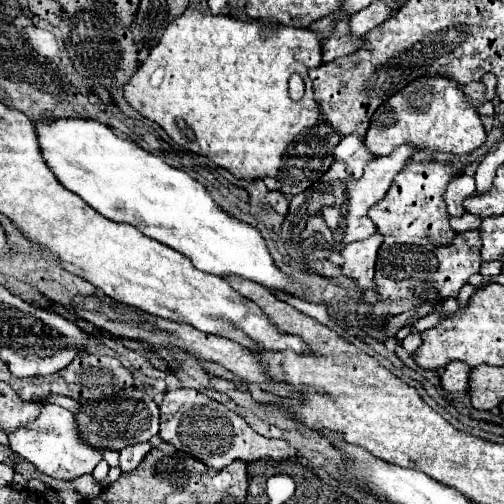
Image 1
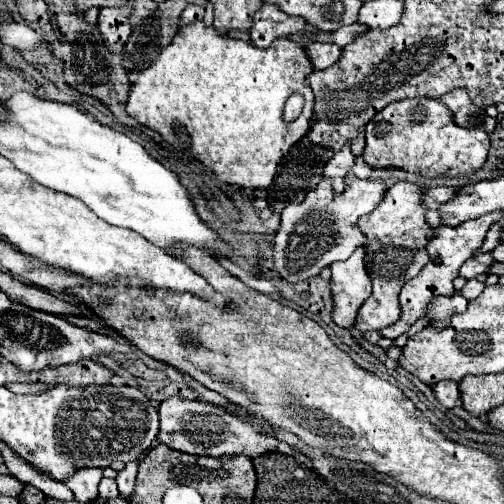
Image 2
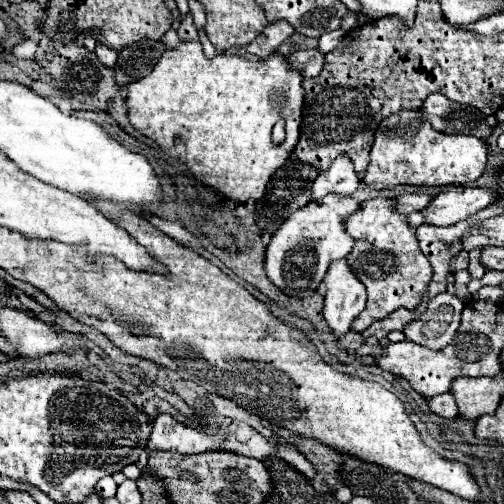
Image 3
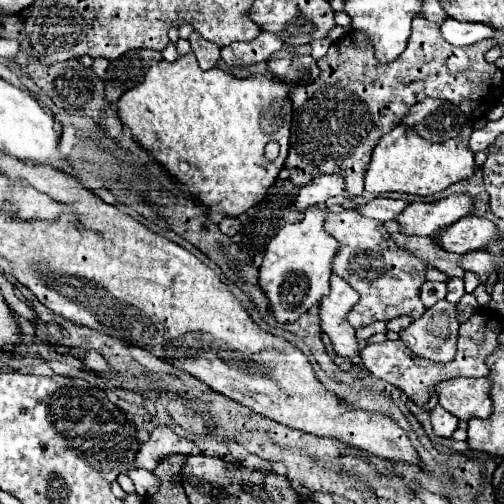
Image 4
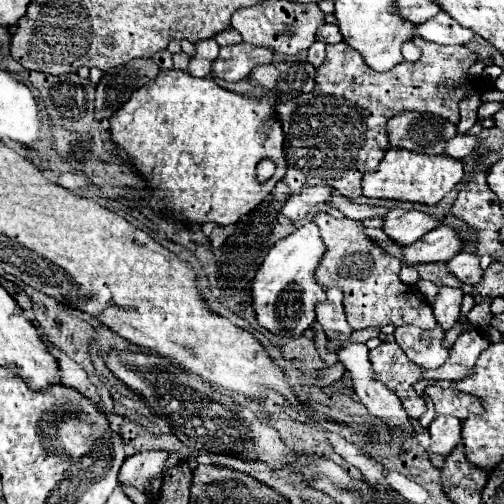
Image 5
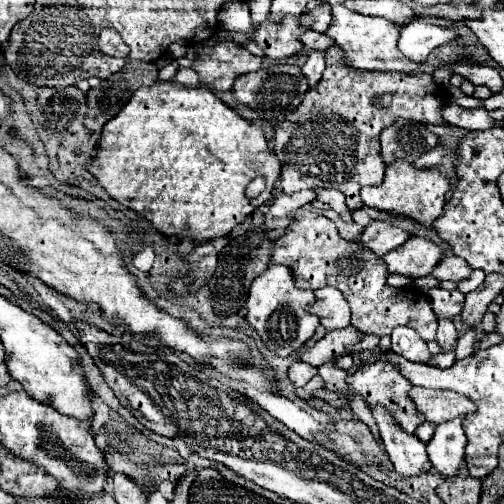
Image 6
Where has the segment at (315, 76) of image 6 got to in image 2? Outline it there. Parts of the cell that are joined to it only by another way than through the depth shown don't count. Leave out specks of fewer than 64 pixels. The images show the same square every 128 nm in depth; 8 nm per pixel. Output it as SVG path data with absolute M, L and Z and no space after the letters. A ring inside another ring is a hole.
M348 24L348 26L342 26L338 30L332 32L332 42L340 48L344 48L346 44L350 44L356 36L360 36L362 32L366 32L366 26L362 24Z

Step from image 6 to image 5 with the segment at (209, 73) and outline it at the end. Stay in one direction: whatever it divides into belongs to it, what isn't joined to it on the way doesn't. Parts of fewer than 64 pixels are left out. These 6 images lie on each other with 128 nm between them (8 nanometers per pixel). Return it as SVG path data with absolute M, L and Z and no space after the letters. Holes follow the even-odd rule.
M236 44L236 46L224 46L220 48L218 58L212 62L212 74L226 80L226 82L238 82L248 76L248 72L256 66L270 64L272 62L272 50L252 44Z

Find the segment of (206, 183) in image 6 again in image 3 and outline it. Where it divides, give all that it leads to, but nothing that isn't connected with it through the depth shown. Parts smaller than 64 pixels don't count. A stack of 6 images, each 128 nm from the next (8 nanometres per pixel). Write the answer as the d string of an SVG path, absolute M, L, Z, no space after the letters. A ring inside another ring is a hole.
M180 42L176 50L166 50L154 70L142 80L128 84L126 92L130 124L140 134L154 140L168 156L184 162L194 178L236 204L260 200L272 174L294 150L300 136L302 104L302 74L298 70L290 70L282 56L272 54L266 60L248 62L240 56L218 54L216 58L208 60L202 52L200 42ZM278 120L286 122L286 140L280 146L274 146L270 142L270 136L272 126Z

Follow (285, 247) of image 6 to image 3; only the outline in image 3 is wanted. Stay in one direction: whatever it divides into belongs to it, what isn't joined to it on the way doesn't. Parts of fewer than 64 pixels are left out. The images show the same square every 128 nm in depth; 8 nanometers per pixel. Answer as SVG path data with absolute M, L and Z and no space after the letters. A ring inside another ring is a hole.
M374 198L362 202L358 212L346 216L344 228L354 240L352 252L346 256L348 266L368 290L366 308L352 322L352 330L362 332L374 320L382 320L398 308L416 308L420 296L424 294L424 288L428 288L432 280L432 266L428 264L428 258L420 252L416 230L408 226L406 216L394 212L394 200Z

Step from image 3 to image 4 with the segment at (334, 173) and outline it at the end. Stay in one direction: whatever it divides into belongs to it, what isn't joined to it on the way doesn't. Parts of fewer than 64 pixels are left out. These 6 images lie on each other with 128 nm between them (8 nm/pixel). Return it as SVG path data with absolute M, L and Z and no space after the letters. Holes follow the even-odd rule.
M340 174L318 176L310 184L300 188L300 192L294 200L294 206L298 210L306 210L306 208L322 204L328 198L338 196L338 194L344 194L344 176L340 176Z

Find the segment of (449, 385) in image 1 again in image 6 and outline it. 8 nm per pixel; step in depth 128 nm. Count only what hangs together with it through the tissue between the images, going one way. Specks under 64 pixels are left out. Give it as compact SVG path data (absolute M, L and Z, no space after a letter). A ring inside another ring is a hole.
M454 418L436 426L434 438L428 442L426 452L432 466L442 478L452 478L458 474L464 460L466 434L462 430L462 418Z

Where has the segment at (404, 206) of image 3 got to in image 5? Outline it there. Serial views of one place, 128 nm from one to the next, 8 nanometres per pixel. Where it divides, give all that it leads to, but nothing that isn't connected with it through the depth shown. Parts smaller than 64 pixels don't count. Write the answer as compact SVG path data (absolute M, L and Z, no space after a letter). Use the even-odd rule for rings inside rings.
M332 194L330 200L326 200L326 204L338 208L346 218L352 220L364 220L364 218L372 218L372 216L384 216L388 210L380 208L380 206L364 206L364 204L354 204L348 198L340 196L340 194Z

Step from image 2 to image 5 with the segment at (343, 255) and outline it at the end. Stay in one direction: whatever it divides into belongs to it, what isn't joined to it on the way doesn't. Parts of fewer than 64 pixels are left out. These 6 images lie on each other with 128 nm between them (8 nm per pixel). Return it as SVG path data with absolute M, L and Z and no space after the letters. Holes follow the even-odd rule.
M314 222L298 228L294 234L270 248L252 282L252 308L262 328L270 330L272 334L292 332L294 338L312 328L312 324L316 322L314 308L326 296L314 280L314 270L318 268L324 250L326 246L320 240L318 226Z

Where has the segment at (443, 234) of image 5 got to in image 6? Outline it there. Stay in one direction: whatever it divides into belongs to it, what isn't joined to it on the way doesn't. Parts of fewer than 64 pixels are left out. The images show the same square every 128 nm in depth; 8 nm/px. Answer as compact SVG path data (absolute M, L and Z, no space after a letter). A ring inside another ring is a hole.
M408 238L400 248L380 256L388 268L388 274L400 274L408 278L428 276L440 258L442 250L426 238Z

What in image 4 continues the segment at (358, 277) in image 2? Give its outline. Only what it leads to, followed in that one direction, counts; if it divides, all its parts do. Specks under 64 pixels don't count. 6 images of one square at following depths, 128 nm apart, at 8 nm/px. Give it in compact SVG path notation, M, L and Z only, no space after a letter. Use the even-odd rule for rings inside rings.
M340 276L330 278L330 296L320 302L320 326L330 336L334 352L340 358L350 358L356 368L362 368L358 340L354 328L348 324L346 314L360 300L358 292Z

